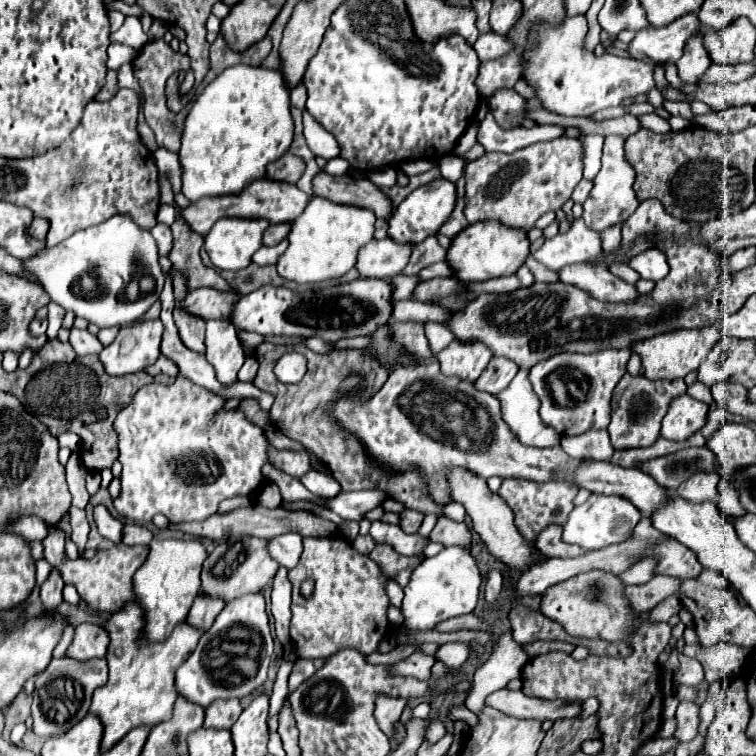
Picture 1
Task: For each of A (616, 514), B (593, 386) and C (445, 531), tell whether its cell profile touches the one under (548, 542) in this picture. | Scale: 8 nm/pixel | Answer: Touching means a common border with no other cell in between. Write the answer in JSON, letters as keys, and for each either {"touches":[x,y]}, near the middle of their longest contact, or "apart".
{"A":{"touches":[570,544]},"B":"apart","C":"apart"}

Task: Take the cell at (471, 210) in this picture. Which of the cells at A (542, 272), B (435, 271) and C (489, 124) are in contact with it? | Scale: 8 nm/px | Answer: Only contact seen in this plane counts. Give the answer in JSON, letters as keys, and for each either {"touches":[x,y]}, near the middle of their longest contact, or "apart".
{"A":"apart","B":"apart","C":{"touches":[523,147]}}

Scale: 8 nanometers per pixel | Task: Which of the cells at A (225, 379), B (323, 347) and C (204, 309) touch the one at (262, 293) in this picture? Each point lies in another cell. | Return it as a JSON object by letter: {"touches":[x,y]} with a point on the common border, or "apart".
{"A":{"touches":[232,324]},"B":{"touches":[321,339]},"C":{"touches":[230,308]}}

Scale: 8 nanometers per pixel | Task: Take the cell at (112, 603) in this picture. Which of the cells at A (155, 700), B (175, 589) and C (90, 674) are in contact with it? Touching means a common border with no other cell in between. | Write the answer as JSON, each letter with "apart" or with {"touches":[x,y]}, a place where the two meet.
{"A":{"touches":[122,607]},"B":{"touches":[135,572]},"C":"apart"}

